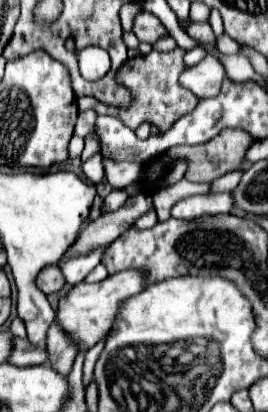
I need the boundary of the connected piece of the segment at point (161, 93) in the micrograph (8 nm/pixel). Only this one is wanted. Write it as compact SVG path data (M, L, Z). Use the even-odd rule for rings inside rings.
M176 46L174 50L170 52L158 52L158 50L152 50L150 54L146 56L136 56L136 58L130 58L126 60L114 80L120 80L120 84L124 84L128 90L130 90L130 96L132 96L132 102L130 102L130 108L116 108L116 106L100 106L98 110L108 110L108 114L114 114L114 116L120 116L120 120L124 120L124 124L128 128L138 128L140 124L148 122L150 126L158 128L158 132L166 132L180 116L186 116L188 112L192 112L198 104L198 98L186 90L182 84L180 84L180 74L186 70L186 64L184 64L184 54L186 50Z

